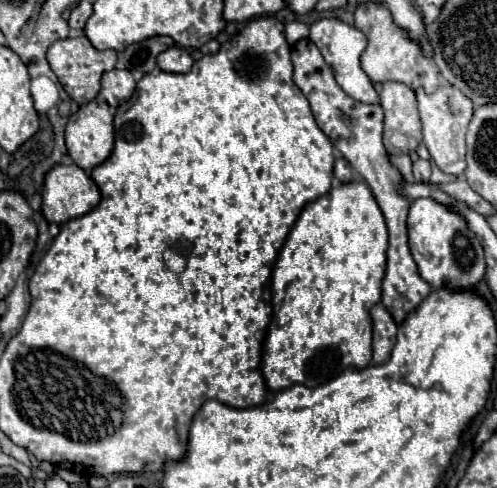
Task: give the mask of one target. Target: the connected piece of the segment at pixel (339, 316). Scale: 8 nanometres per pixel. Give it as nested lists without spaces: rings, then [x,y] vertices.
[[[344,182],[304,206],[272,272],[272,324],[264,340],[262,376],[270,390],[290,384],[320,386],[348,368],[364,368],[372,358],[370,308],[380,302],[386,272],[388,230],[376,198],[364,182]]]

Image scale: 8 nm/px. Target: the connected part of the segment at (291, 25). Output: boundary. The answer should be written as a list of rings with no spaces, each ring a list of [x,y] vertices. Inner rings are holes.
[[[288,22],[286,24],[286,40],[288,44],[296,44],[300,38],[306,38],[308,36],[308,26],[304,22]]]

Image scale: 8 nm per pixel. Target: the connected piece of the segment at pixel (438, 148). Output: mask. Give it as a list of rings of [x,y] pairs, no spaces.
[[[444,82],[438,86],[434,94],[426,94],[424,90],[416,90],[418,96],[418,110],[420,110],[420,122],[422,122],[422,132],[424,132],[424,144],[432,156],[432,160],[440,166],[442,172],[460,176],[466,168],[466,144],[464,144],[464,134],[468,128],[468,122],[472,118],[472,100],[464,96],[456,86]]]

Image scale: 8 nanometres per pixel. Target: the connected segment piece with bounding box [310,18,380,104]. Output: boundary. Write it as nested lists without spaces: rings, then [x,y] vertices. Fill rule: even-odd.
[[[322,18],[310,26],[310,40],[318,46],[324,60],[332,66],[336,82],[342,86],[342,90],[348,96],[352,96],[354,100],[364,102],[364,104],[378,104],[380,102],[378,92],[372,86],[372,80],[368,78],[368,74],[364,74],[364,70],[360,66],[360,56],[366,48],[366,36],[358,28],[346,24],[338,18]]]

